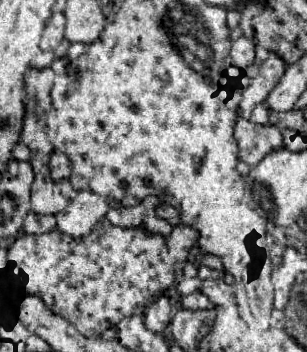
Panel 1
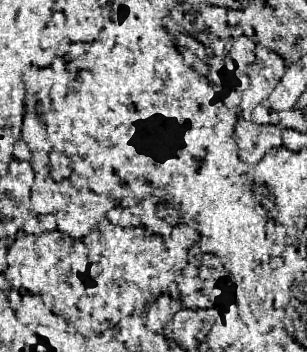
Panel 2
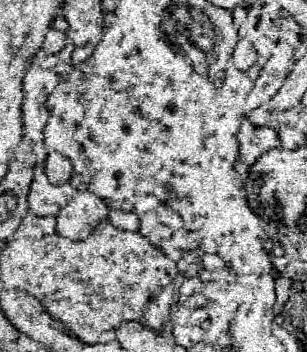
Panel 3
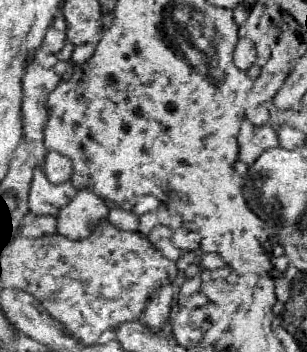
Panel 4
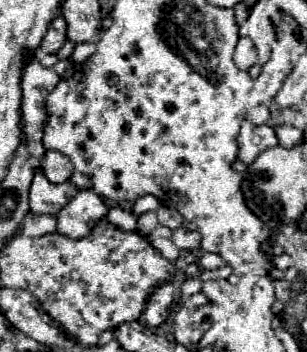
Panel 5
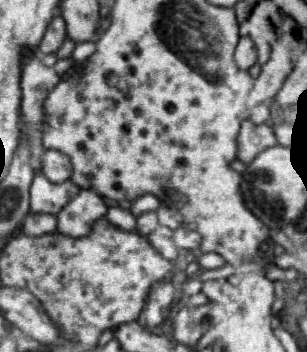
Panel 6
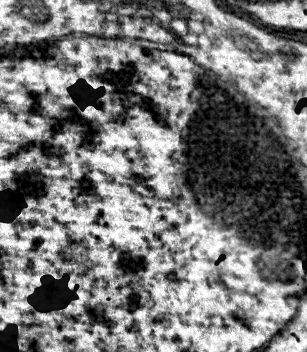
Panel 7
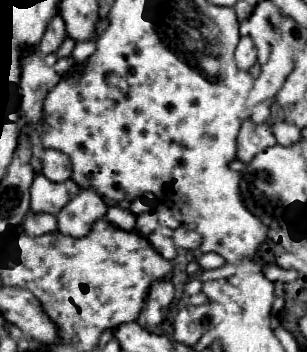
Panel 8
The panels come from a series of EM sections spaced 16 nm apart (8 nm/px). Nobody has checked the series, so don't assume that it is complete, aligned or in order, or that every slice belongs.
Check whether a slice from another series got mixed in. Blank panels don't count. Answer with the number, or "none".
7

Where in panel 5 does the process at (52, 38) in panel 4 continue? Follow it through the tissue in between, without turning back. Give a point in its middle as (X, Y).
(57, 31)

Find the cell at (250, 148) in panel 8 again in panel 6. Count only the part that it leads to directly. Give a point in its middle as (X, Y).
(254, 137)

